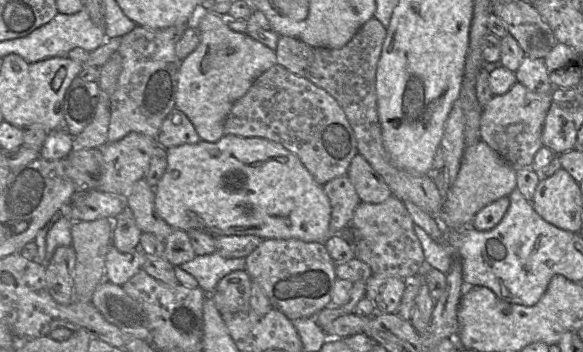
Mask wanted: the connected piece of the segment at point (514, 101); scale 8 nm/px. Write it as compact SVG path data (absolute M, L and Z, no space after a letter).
M516 82L507 93L493 95L483 107L480 119L480 136L514 168L530 167L541 141L543 123L552 102L552 93L535 93Z

